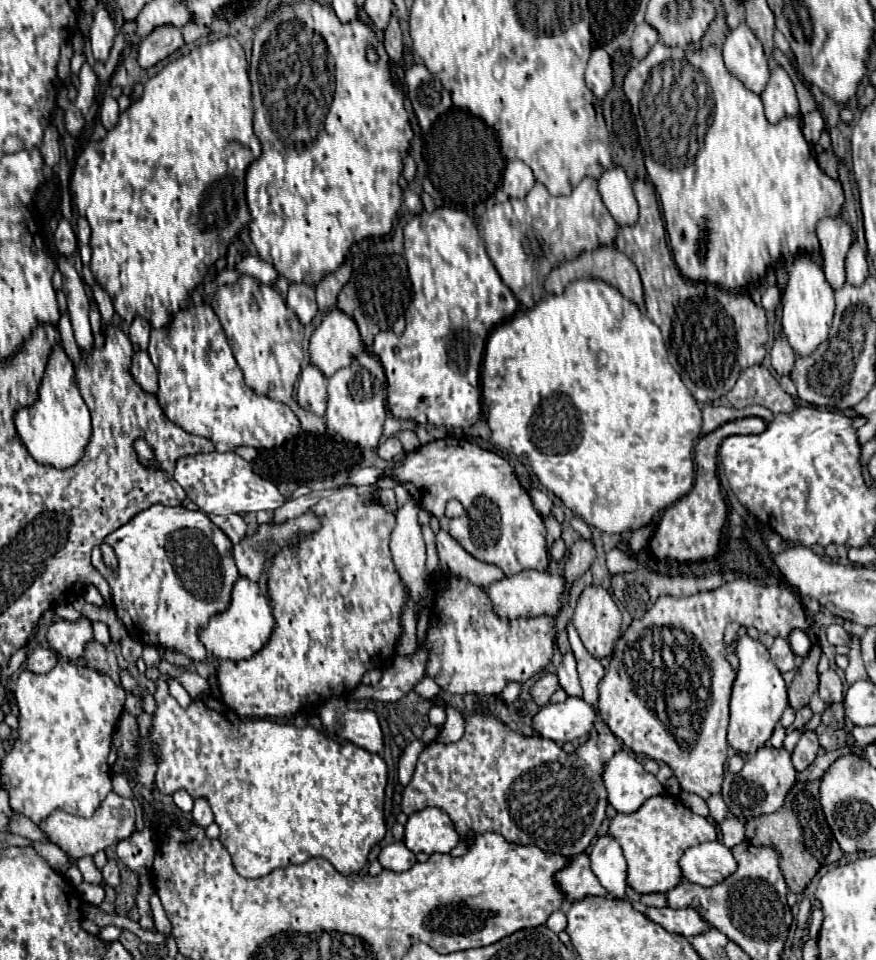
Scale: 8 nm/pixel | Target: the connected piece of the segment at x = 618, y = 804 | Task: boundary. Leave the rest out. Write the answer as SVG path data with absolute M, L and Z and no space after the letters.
M619 749L605 763L603 783L609 803L619 813L633 813L647 797L663 793L663 785L655 779L655 775L643 771L641 763L625 749Z

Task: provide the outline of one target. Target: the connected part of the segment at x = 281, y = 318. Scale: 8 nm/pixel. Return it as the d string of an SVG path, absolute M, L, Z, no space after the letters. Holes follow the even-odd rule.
M243 275L235 285L223 285L217 293L219 307L213 307L213 311L221 321L233 355L243 371L245 383L257 395L285 403L289 397L293 397L293 387L303 361L303 325L299 323L297 315L285 305L273 287L259 283L255 277L251 279ZM251 293L259 303L257 311L249 309Z

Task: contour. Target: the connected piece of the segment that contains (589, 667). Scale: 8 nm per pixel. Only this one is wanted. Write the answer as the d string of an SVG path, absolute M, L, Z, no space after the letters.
M569 622L566 626L568 640L573 653L575 653L575 659L577 661L577 671L579 671L579 681L581 681L581 687L583 687L583 699L591 705L597 705L599 701L599 691L597 691L597 685L599 681L605 677L605 667L593 659L587 651L575 630L573 624Z

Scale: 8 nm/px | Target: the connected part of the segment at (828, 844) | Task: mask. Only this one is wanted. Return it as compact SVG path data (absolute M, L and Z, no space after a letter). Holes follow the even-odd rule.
M821 779L797 781L793 789L787 793L781 811L773 815L751 817L745 823L745 837L749 843L753 843L755 847L771 847L779 853L779 869L787 881L789 891L793 893L801 893L821 865L839 861L839 857L843 855L837 841L833 839L833 833L821 809L819 785L821 785ZM789 811L791 811L791 823L789 823ZM805 837L807 837L807 847L805 847Z

